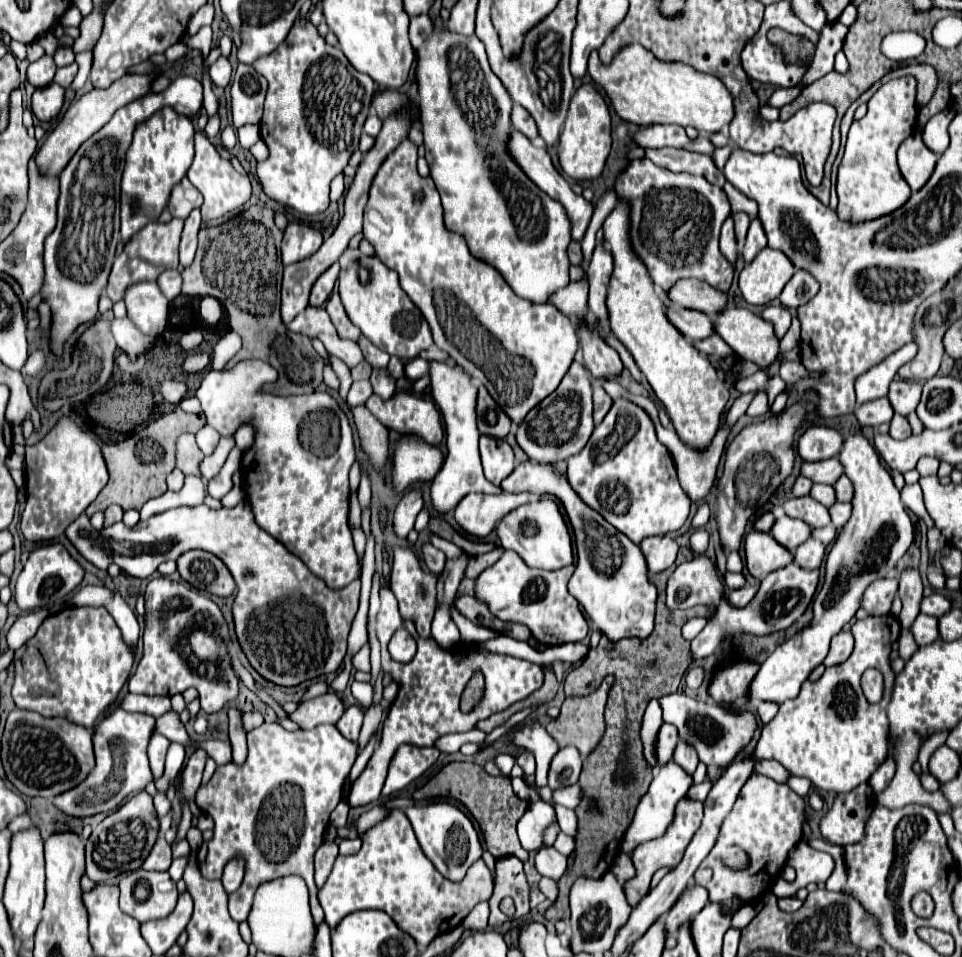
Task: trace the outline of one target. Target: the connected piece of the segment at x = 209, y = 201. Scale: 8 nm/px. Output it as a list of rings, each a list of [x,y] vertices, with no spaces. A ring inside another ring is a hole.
[[[196,131],[194,137],[196,143],[196,157],[192,161],[192,167],[188,169],[188,179],[196,185],[196,189],[202,193],[203,203],[201,209],[203,223],[208,223],[213,219],[217,219],[220,215],[232,211],[232,209],[240,209],[248,199],[250,199],[250,181],[248,177],[240,175],[230,161],[222,159],[218,149],[210,143],[210,139]]]

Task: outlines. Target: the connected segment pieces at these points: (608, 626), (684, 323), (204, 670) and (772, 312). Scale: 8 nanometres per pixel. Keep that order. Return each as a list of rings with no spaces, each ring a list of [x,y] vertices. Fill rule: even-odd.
[[[534,461],[520,463],[514,473],[502,481],[502,489],[506,493],[552,493],[562,501],[574,529],[578,555],[576,571],[568,583],[568,591],[580,601],[592,625],[606,639],[610,639],[610,643],[624,637],[646,639],[646,635],[650,635],[650,631],[654,629],[658,589],[648,579],[648,565],[642,549],[630,543],[630,539],[618,533],[610,523],[606,523],[602,515],[586,507],[584,501],[572,491],[570,483],[554,473],[552,465],[540,465]]]
[[[666,309],[666,315],[668,319],[676,325],[676,329],[690,341],[690,343],[696,343],[696,341],[702,341],[702,339],[708,339],[710,335],[714,335],[714,321],[700,313],[700,311],[690,311],[690,309],[680,309],[680,311],[674,311],[674,309]]]
[[[168,577],[152,579],[144,597],[144,655],[136,673],[128,681],[128,689],[132,693],[146,695],[176,695],[184,693],[188,687],[194,687],[200,693],[202,709],[206,713],[218,713],[228,703],[236,701],[240,691],[240,677],[232,667],[232,639],[220,607],[188,585]]]
[[[768,305],[762,311],[762,317],[766,321],[772,321],[774,323],[774,329],[776,329],[776,337],[778,339],[784,337],[784,333],[788,331],[788,327],[792,323],[792,311],[788,307],[782,307],[782,305]]]

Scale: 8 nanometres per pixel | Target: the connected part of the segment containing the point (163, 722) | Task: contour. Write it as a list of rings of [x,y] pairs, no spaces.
[[[170,709],[162,717],[158,717],[158,721],[156,721],[156,733],[162,733],[170,741],[176,741],[176,743],[182,743],[182,745],[190,743],[188,733],[184,729],[184,723],[180,721],[180,713],[176,713],[174,709]]]

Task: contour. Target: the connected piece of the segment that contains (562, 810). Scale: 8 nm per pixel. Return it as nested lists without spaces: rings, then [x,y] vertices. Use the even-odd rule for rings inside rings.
[[[554,807],[554,809],[556,809],[556,815],[558,815],[558,825],[560,825],[562,833],[566,833],[570,837],[576,837],[576,833],[578,833],[576,811],[566,809],[566,807]]]

